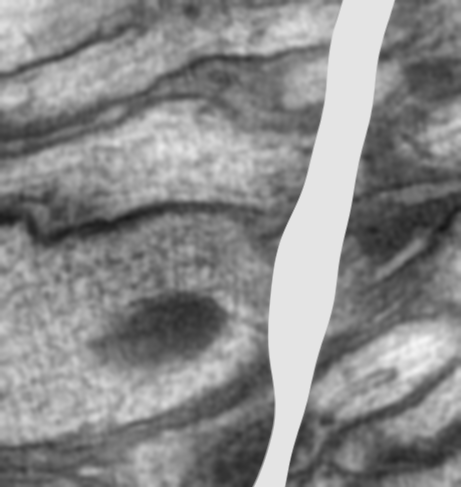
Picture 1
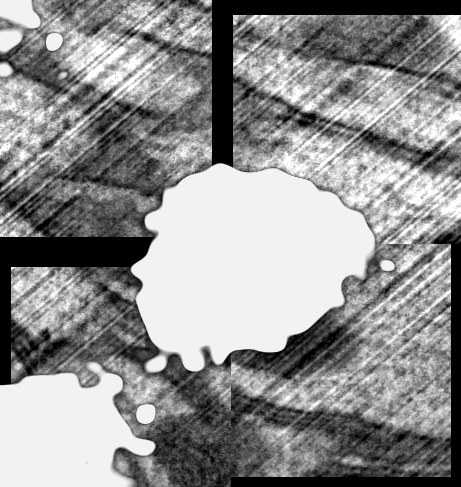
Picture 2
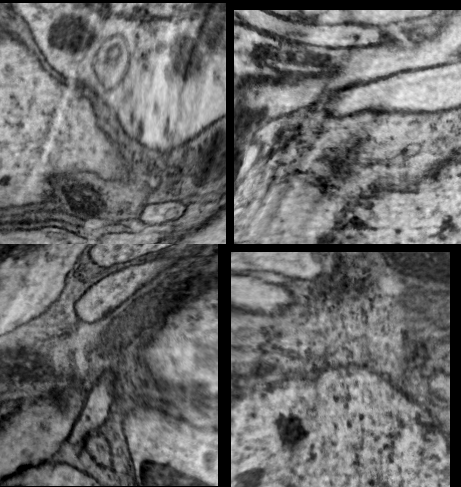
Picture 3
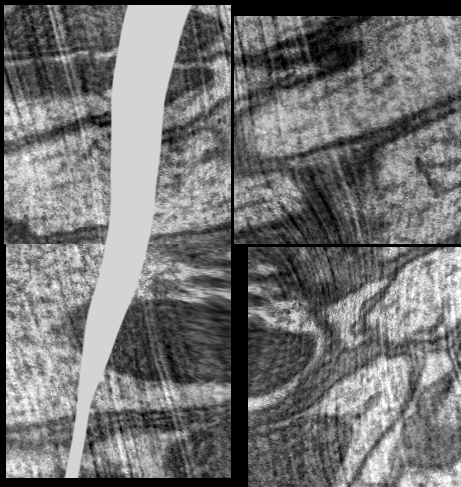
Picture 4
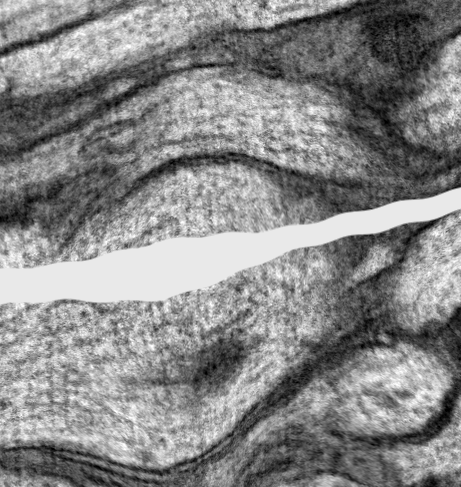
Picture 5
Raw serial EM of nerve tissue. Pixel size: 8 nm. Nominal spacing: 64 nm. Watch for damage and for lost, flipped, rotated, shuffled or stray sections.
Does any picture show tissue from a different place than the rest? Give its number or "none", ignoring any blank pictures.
3

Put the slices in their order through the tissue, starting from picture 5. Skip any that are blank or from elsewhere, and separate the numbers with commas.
5, 1, 2, 4

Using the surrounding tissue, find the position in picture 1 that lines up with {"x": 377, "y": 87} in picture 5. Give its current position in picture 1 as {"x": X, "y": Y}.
{"x": 412, "y": 118}

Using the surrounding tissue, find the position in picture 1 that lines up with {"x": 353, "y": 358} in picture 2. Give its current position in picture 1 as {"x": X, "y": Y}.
{"x": 84, "y": 367}

